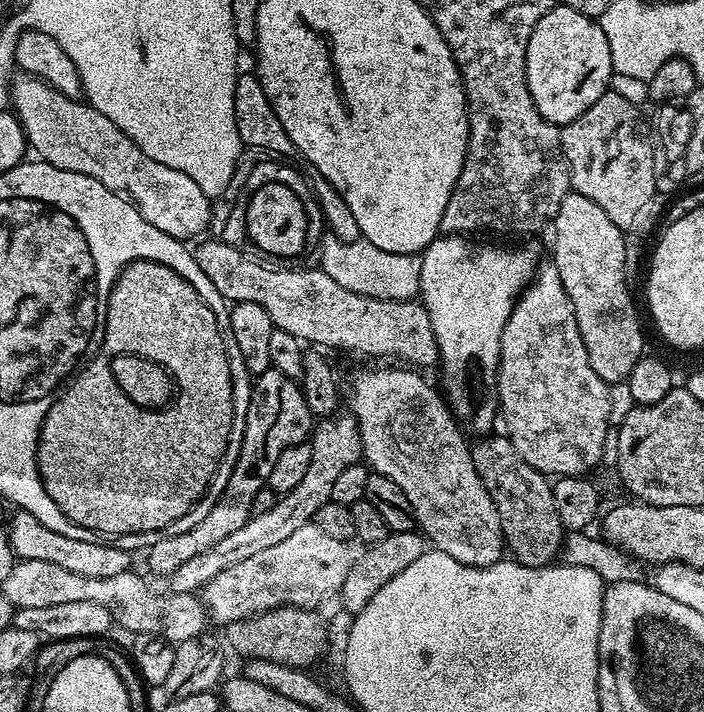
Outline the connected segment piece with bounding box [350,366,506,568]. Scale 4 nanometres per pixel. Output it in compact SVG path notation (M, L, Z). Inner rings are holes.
M404 366L392 367L396 368L368 368L352 380L350 412L360 427L363 459L371 471L390 478L390 482L395 482L402 494L410 498L417 525L435 551L450 554L458 562L475 568L497 564L506 552L502 526L498 522L498 510L494 510L494 502L490 502L490 494L486 494L486 486L482 486L478 470L474 470L472 450L469 441L464 441L465 433L461 425L453 416L443 395L437 389L435 392L420 377L423 375L419 371L409 370Z

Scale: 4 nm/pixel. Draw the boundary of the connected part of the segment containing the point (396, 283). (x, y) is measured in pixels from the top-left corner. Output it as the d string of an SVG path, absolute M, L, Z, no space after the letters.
M331 234L325 235L318 245L319 267L323 268L338 286L354 290L354 294L373 296L383 300L416 300L420 295L422 262L419 255L390 254L378 250L370 241L363 238L354 242L342 242Z

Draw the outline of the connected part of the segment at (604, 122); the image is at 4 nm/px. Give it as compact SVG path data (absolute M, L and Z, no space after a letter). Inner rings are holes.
M609 90L590 106L574 122L563 125L560 128L560 141L564 157L568 163L568 173L572 179L571 191L590 198L590 202L596 203L599 208L610 217L610 222L622 230L626 230L634 223L634 217L638 210L650 198L658 195L656 190L656 167L654 166L654 147L650 139L650 132L644 129L644 120L640 112L620 92Z

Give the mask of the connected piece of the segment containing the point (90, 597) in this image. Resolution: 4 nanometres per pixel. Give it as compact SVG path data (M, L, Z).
M17 559L10 574L2 577L2 594L12 603L13 609L24 607L61 605L62 602L96 602L114 610L118 624L131 634L142 633L162 637L171 644L177 644L192 637L203 635L208 627L209 616L203 601L195 594L158 594L150 590L145 580L129 570L114 578L86 578L86 574L73 574L54 566L54 562Z

